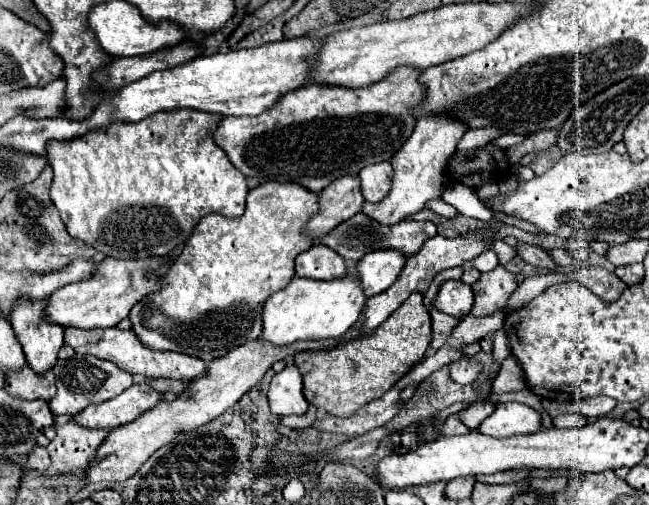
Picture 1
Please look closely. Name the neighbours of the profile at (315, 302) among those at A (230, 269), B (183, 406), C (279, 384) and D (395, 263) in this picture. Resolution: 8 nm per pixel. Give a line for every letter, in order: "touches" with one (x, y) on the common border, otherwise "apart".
A: touches (266, 299)
B: touches (295, 342)
C: apart
D: touches (359, 282)

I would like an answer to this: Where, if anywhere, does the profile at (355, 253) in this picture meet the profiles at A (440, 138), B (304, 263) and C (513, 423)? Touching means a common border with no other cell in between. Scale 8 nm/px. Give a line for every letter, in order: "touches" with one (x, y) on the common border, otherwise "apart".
A: touches (380, 221)
B: touches (335, 252)
C: apart

